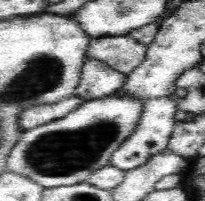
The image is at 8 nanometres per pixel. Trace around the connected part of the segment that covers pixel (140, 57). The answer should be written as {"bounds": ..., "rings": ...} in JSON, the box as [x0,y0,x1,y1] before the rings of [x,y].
{"bounds":[88,35,148,75],"rings":[[[129,35],[102,37],[88,43],[88,54],[108,62],[126,75],[144,61],[148,50],[145,43]]]}

